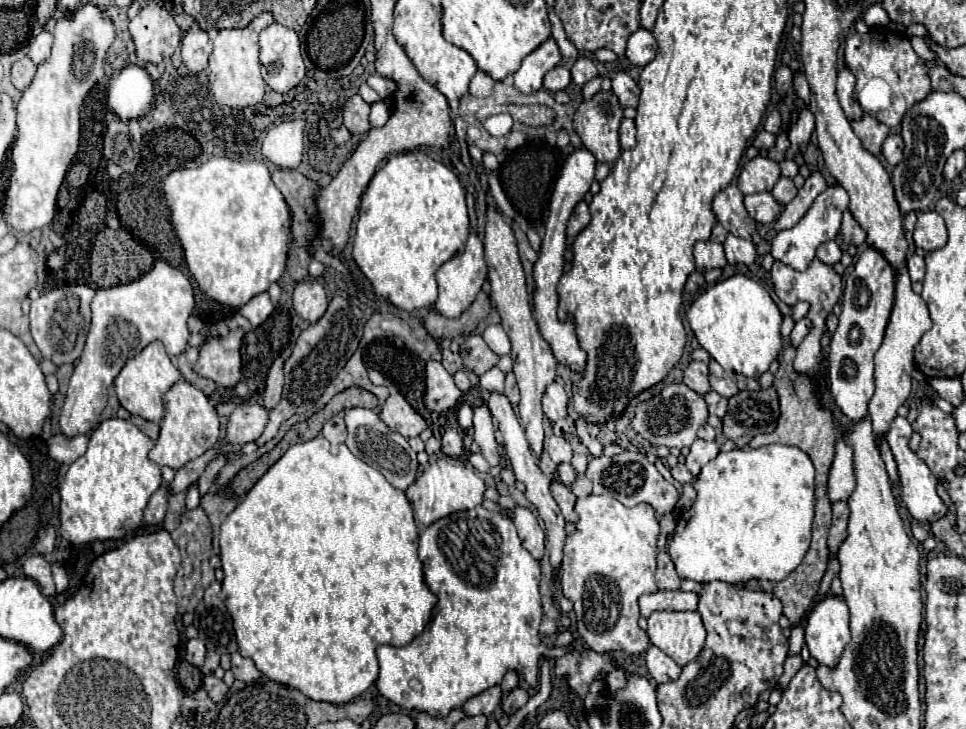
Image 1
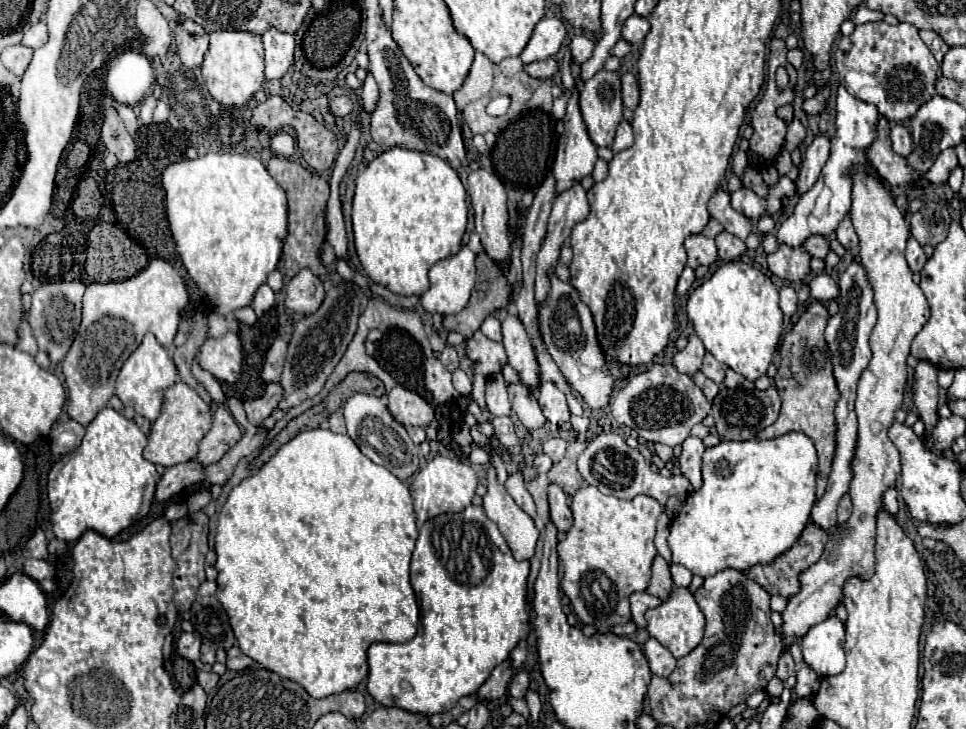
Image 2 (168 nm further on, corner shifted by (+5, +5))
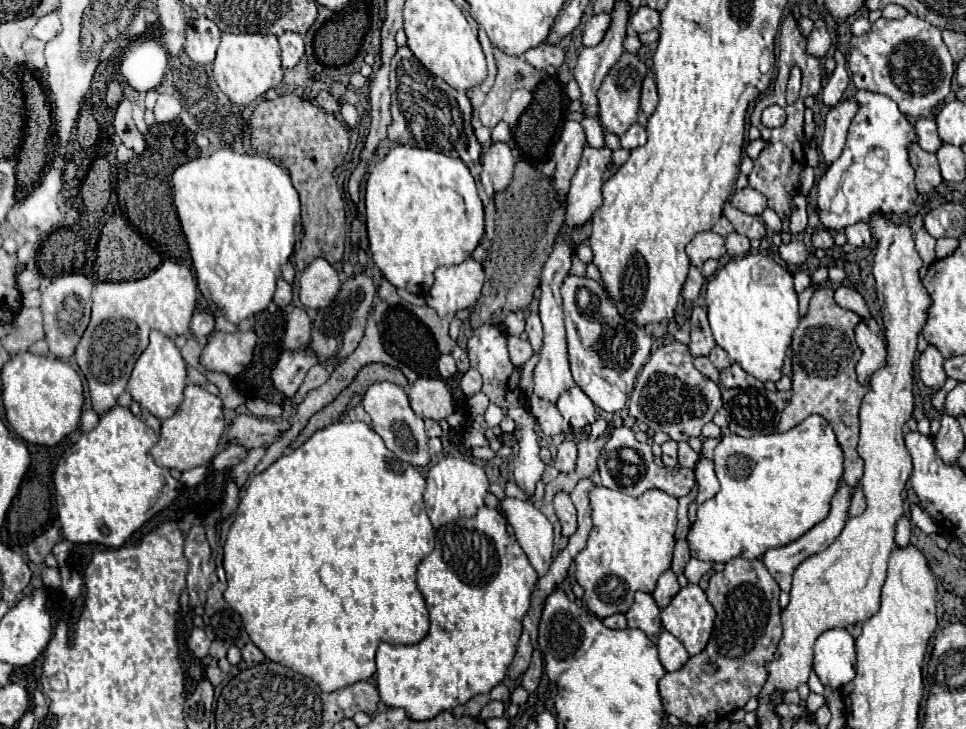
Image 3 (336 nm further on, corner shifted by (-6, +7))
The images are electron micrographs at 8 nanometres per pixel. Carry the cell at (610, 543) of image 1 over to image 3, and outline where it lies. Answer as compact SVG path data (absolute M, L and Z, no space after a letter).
M596 486L590 492L594 528L586 548L574 558L574 566L575 578L584 588L584 604L598 618L628 612L636 590L652 592L658 576L670 568L676 504L676 498L662 490L648 490L638 498L606 486Z

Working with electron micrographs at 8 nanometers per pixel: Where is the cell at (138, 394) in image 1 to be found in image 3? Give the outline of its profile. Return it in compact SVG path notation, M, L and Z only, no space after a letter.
M152 330L150 344L136 360L136 366L128 380L128 392L132 394L132 400L136 400L144 410L154 414L156 418L164 420L172 416L180 406L184 386L186 386L186 362L180 356L180 350L168 336L160 334L158 330Z

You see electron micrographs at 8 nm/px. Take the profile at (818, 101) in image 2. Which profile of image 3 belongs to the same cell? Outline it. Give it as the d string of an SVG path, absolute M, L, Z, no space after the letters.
M836 50L834 60L836 60L836 70L832 72L828 84L822 90L822 100L824 100L826 106L836 106L842 100L842 94L848 86L848 72L846 72L844 54L840 50Z

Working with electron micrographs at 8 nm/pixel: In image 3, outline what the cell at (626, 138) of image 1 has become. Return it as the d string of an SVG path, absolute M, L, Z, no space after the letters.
M634 124L632 128L626 130L626 134L620 138L620 142L622 142L622 148L626 148L626 150L644 146L646 144L646 130L640 124Z

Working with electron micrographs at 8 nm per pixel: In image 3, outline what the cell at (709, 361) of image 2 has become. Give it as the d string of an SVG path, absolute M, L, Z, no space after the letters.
M714 346L708 358L710 358L710 362L712 362L718 370L724 370L724 368L730 366L730 358L728 358L728 354L726 354L720 346Z

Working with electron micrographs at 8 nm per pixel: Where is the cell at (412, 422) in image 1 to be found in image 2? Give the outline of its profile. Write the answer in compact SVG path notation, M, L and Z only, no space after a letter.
M395 386L387 394L387 410L405 428L409 428L409 426L423 426L425 428L433 420L431 406L419 394L409 392L403 386Z

